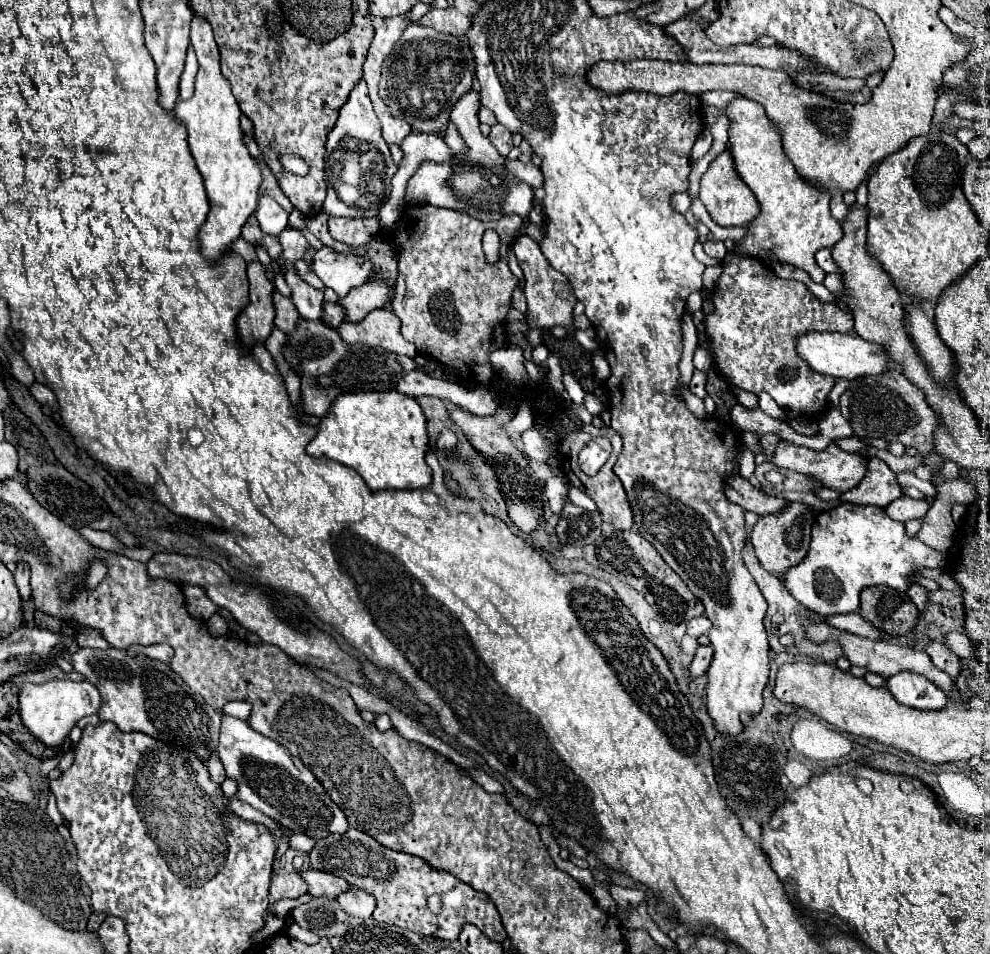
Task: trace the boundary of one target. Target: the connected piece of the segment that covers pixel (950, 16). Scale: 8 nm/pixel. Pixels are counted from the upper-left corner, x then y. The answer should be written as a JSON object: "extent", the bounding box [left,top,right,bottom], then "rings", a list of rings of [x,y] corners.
{"extent":[939,8,973,38],"rings":[[[939,8],[939,18],[951,28],[951,32],[955,32],[957,36],[963,36],[963,38],[971,38],[973,36],[973,28],[969,24],[965,24],[963,20],[959,20],[949,8]]]}

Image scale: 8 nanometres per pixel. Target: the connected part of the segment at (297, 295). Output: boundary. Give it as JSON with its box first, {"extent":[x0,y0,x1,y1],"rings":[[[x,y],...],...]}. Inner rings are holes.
{"extent":[285,260,323,320],"rings":[[[285,260],[285,280],[291,288],[291,300],[297,306],[299,314],[305,320],[319,320],[321,318],[321,308],[323,308],[323,292],[311,288],[303,278],[297,274],[295,264],[291,260]]]}

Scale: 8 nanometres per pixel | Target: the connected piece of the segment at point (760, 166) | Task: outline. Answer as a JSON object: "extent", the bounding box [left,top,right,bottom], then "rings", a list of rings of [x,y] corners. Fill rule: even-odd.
{"extent":[725,96,843,282],"rings":[[[743,96],[733,98],[725,106],[725,114],[731,122],[729,126],[729,152],[735,162],[737,174],[757,196],[761,214],[753,226],[761,226],[769,232],[765,238],[757,238],[757,232],[751,228],[747,240],[739,242],[735,252],[743,256],[755,256],[757,250],[773,252],[781,262],[803,268],[813,282],[823,282],[825,272],[815,262],[815,252],[821,248],[831,248],[843,238],[841,224],[831,216],[829,210],[829,192],[809,186],[793,168],[789,158],[781,148],[777,130],[767,122],[767,116],[761,104],[747,100]]]}

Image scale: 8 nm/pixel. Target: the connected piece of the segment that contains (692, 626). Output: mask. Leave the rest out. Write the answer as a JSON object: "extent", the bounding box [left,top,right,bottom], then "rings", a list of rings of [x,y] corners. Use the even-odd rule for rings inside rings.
{"extent":[687,616,711,638],"rings":[[[699,616],[699,618],[693,618],[693,620],[687,622],[687,634],[693,636],[693,638],[697,638],[701,634],[707,634],[709,628],[711,628],[711,622],[705,616],[703,618]]]}

